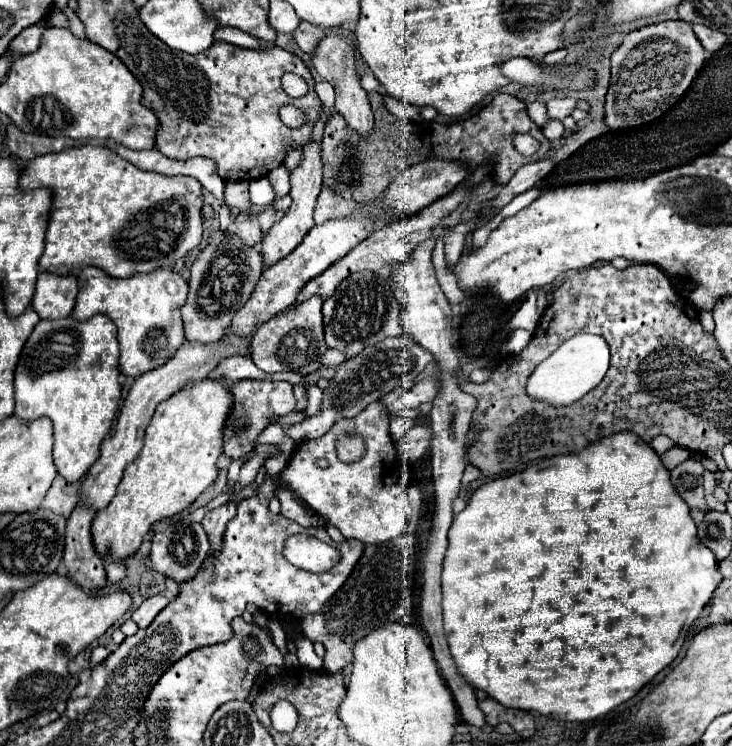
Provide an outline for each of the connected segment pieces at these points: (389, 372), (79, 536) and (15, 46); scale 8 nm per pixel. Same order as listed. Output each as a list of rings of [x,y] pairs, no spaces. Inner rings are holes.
[[[405,337],[385,339],[377,345],[365,347],[359,355],[347,359],[337,367],[337,373],[331,379],[329,387],[323,389],[323,401],[319,411],[311,417],[305,417],[301,423],[287,427],[285,435],[291,437],[295,443],[303,443],[303,439],[307,441],[307,439],[323,437],[339,419],[351,419],[359,415],[367,407],[367,403],[379,401],[385,393],[393,391],[395,387],[413,383],[429,361],[431,361],[431,353],[423,351],[417,343],[409,343],[409,339]]]
[[[77,503],[67,521],[65,533],[65,555],[69,577],[87,591],[97,591],[107,585],[103,559],[95,553],[91,539],[91,521],[95,517],[95,507]]]
[[[49,18],[39,22],[39,25],[33,25],[31,29],[23,29],[9,45],[7,53],[33,53],[39,49],[39,39],[41,39],[41,33],[45,27],[50,26]]]

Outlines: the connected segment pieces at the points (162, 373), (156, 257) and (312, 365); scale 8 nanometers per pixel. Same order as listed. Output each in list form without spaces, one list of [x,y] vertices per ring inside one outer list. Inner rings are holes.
[[[227,337],[219,343],[211,343],[211,347],[203,347],[201,343],[183,343],[165,365],[137,377],[137,381],[131,385],[131,389],[125,397],[125,403],[123,403],[123,409],[119,413],[113,433],[101,443],[99,461],[95,463],[95,467],[91,467],[89,475],[85,477],[85,481],[81,485],[81,501],[95,505],[97,509],[103,509],[115,497],[115,489],[123,477],[123,471],[129,463],[133,463],[137,459],[137,455],[143,447],[145,427],[147,427],[155,407],[161,401],[169,399],[173,393],[183,389],[189,381],[205,379],[217,367],[217,363],[221,359],[225,359],[229,355],[247,355],[247,353],[249,353],[249,343],[243,337]]]
[[[83,145],[61,151],[59,155],[31,159],[19,177],[19,189],[29,191],[37,187],[47,187],[53,193],[45,251],[39,259],[39,267],[47,273],[61,277],[77,275],[83,267],[97,267],[111,277],[131,277],[135,273],[173,267],[201,243],[203,187],[199,181],[193,177],[165,177],[161,173],[141,171],[107,147]]]
[[[311,297],[307,299],[307,303],[301,303],[295,309],[287,309],[275,319],[269,319],[267,323],[259,325],[251,339],[253,363],[265,373],[277,373],[277,371],[295,371],[301,375],[315,373],[321,367],[323,353],[327,351],[323,339],[321,305],[323,305],[321,299]]]

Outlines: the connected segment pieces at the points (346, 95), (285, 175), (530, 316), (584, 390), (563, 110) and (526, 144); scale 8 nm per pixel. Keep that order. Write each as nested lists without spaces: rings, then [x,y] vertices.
[[[329,33],[325,35],[315,51],[311,53],[311,63],[315,67],[315,71],[327,81],[333,85],[335,93],[337,93],[337,99],[335,99],[335,107],[337,107],[337,113],[341,113],[349,127],[353,127],[355,131],[359,131],[361,135],[369,135],[371,133],[371,127],[373,127],[373,111],[371,111],[371,105],[369,105],[369,99],[367,99],[367,91],[359,85],[359,73],[355,69],[355,57],[357,57],[357,51],[355,51],[355,43],[343,35],[335,35],[335,33]]]
[[[279,165],[275,171],[271,171],[269,175],[267,175],[267,179],[269,179],[269,183],[273,185],[273,191],[275,191],[275,201],[277,199],[281,199],[281,197],[285,197],[287,193],[289,193],[289,169],[285,167],[285,165]]]
[[[537,289],[527,295],[525,303],[521,305],[521,309],[511,317],[511,321],[507,325],[511,331],[515,331],[515,329],[529,329],[529,331],[533,331],[537,327],[537,323],[539,323],[541,317],[537,313],[537,305],[535,305],[537,297],[535,295],[537,295]]]
[[[579,333],[565,341],[547,361],[541,362],[529,377],[527,393],[533,399],[551,403],[553,407],[569,405],[583,395],[587,395],[597,383],[603,381],[605,373],[609,369],[609,347],[607,341],[603,341],[599,335],[591,333]]]
[[[555,97],[551,101],[547,101],[547,115],[551,119],[559,119],[563,121],[565,117],[569,117],[573,113],[573,109],[577,107],[577,101],[575,99],[569,99],[569,97]]]
[[[515,135],[513,145],[522,155],[533,155],[539,149],[539,141],[529,135]]]

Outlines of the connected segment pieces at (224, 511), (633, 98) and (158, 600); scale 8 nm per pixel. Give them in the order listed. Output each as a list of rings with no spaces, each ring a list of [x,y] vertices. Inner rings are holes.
[[[229,501],[213,511],[207,511],[205,517],[203,517],[203,529],[209,537],[209,543],[211,543],[211,555],[219,553],[221,547],[223,547],[223,535],[225,535],[225,527],[227,527],[227,521],[231,521],[233,517],[237,515],[237,505],[235,501]]]
[[[661,21],[623,39],[625,51],[611,57],[611,85],[605,97],[605,125],[613,131],[633,129],[659,119],[689,89],[705,63],[705,49],[689,23]]]
[[[155,595],[155,597],[151,597],[151,599],[145,599],[145,601],[133,611],[131,619],[133,619],[141,629],[145,629],[145,627],[151,625],[151,621],[153,621],[167,605],[169,605],[169,599],[167,599],[165,595]]]

